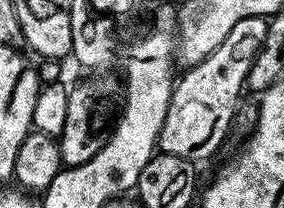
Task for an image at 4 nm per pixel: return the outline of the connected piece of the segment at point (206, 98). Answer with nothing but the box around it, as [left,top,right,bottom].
[158,17,267,163]

